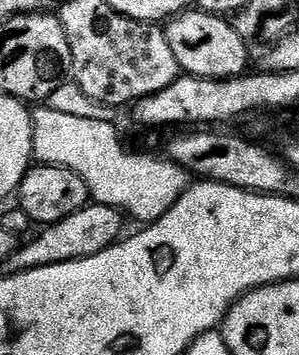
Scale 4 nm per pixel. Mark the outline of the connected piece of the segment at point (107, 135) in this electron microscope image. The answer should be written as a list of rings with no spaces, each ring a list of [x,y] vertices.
[[[48,108],[34,109],[32,115],[35,131],[33,139],[34,159],[42,166],[67,168],[71,172],[83,176],[89,189],[90,199],[98,206],[113,206],[128,217],[130,214],[131,217],[138,218],[141,224],[158,222],[163,215],[171,212],[171,208],[175,208],[179,196],[183,196],[183,192],[188,190],[191,185],[189,171],[184,170],[179,164],[169,161],[164,156],[156,158],[153,154],[128,154],[124,144],[121,143],[123,134],[106,120],[83,119]]]

